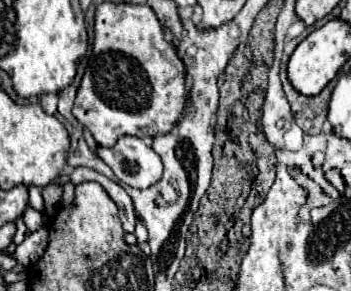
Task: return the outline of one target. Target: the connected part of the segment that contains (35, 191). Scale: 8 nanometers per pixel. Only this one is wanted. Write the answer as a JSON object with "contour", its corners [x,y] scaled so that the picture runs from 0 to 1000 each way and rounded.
{"contour":[[[100,636],[83,643],[83,711],[100,725],[123,725],[123,677],[117,677],[111,643],[100,643]]]}

